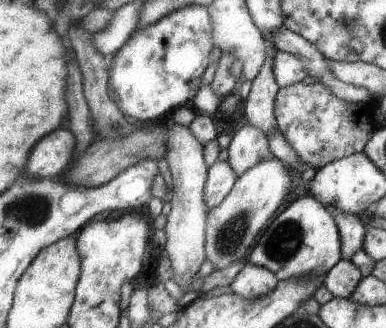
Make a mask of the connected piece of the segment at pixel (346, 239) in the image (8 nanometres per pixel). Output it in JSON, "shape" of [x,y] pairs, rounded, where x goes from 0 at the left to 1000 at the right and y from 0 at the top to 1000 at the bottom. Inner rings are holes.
{"shape":[[[865,628],[847,631],[873,668],[878,701],[886,707],[889,790],[907,793],[912,780],[943,756],[951,692],[946,665],[915,652],[896,652]]]}

